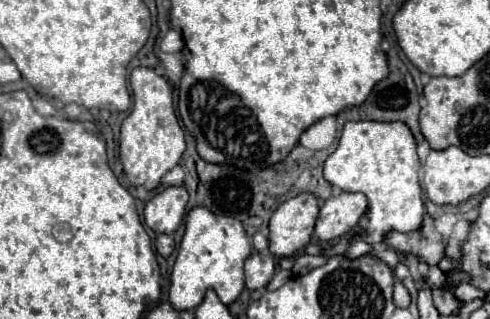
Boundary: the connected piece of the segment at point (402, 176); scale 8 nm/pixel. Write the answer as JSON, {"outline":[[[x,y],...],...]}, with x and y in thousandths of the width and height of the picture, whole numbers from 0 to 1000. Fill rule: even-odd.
{"outline":[[[708,382],[688,470],[663,502],[659,552],[676,583],[696,589],[700,602],[741,602],[753,627],[749,665],[733,690],[737,727],[716,727],[712,752],[737,746],[749,765],[773,765],[802,721],[810,727],[859,721],[867,646],[855,583],[855,489],[847,470],[847,433],[822,382]]]}

